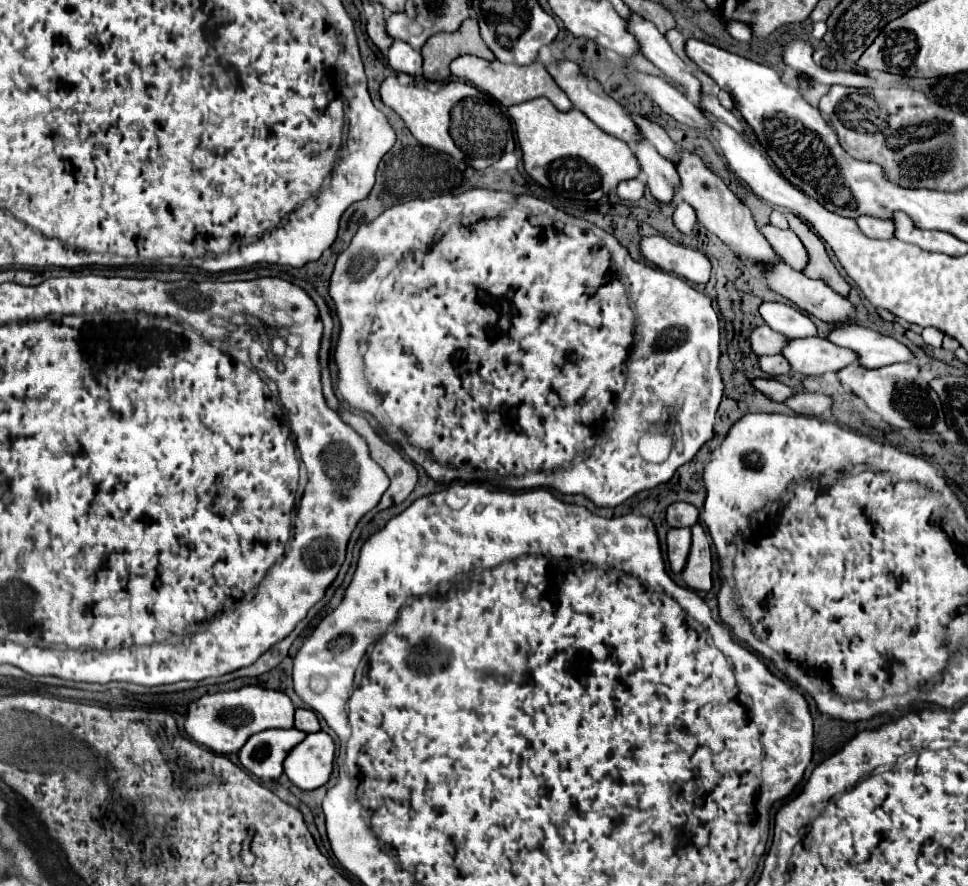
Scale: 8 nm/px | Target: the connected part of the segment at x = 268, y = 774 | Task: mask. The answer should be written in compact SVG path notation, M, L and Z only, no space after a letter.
M266 729L252 735L238 751L240 763L260 779L278 779L284 769L282 763L306 733L298 729Z

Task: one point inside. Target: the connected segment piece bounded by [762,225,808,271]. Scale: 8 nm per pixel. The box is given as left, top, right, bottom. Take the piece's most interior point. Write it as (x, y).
(785, 243)

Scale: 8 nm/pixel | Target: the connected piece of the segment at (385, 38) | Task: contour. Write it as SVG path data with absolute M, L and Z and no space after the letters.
M376 3L374 7L376 7L376 11L374 11L374 15L368 19L368 23L366 23L366 33L368 33L368 37L372 39L372 43L374 43L382 53L386 53L388 47L394 43L394 39L386 33L384 7L382 7L380 3Z

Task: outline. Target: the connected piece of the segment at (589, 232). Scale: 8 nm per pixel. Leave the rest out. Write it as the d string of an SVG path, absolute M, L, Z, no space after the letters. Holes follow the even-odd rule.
M476 188L458 195L442 193L428 201L412 199L402 205L394 205L372 223L360 225L350 247L338 255L330 279L330 297L334 299L340 319L340 339L334 353L338 363L337 398L352 409L364 409L366 413L372 413L384 427L386 435L398 443L414 463L422 465L434 481L448 483L456 479L482 479L480 483L484 483L496 479L496 487L502 489L550 487L562 493L586 493L586 497L590 497L598 507L616 507L638 491L654 489L656 485L666 483L678 467L688 463L698 453L698 449L712 439L714 415L720 405L724 385L718 373L720 317L710 297L692 289L678 275L652 269L642 261L634 261L628 251L606 231L594 227L588 221L566 215L564 211L558 211L539 198ZM444 221L452 221L448 229ZM624 365L632 377L634 393L626 405L626 413L620 413L614 399L624 387ZM656 401L662 401L666 407L676 407L676 423L680 427L680 435L674 439L670 457L660 465L650 465L642 461L636 451L636 441L648 425L648 421L640 419L638 413L642 407ZM444 465L454 467L456 473L444 473Z

